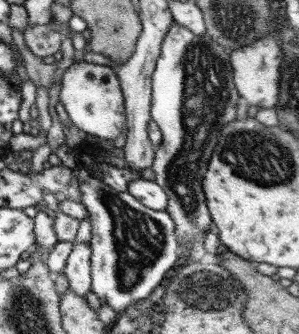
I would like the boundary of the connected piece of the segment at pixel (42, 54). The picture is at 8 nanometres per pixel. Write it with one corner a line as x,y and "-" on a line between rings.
29,22
25,26
23,36
30,52
41,59
59,52
64,38
59,32
52,31
49,24
31,25

